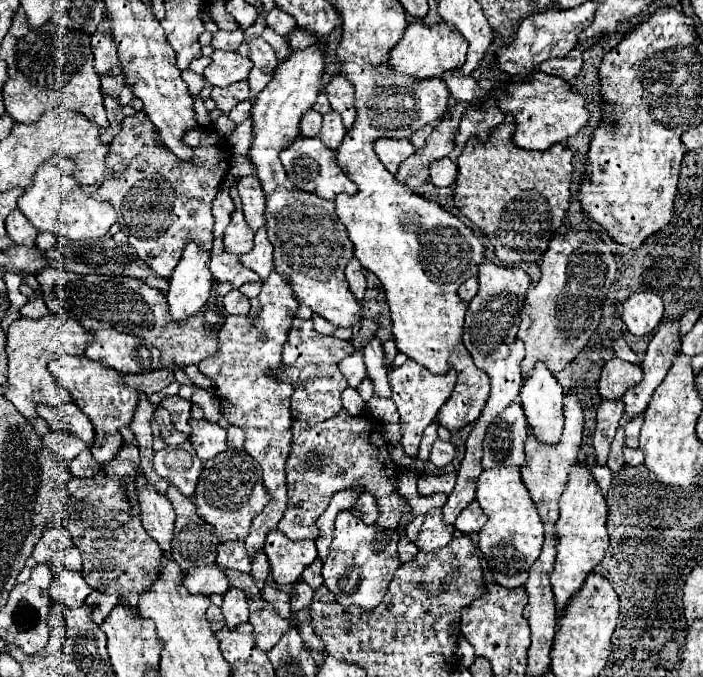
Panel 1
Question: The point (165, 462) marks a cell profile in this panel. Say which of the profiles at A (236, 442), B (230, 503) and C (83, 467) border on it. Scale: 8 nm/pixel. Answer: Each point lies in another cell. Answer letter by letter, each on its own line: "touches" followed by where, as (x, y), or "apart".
A: apart
B: touches (197, 480)
C: apart

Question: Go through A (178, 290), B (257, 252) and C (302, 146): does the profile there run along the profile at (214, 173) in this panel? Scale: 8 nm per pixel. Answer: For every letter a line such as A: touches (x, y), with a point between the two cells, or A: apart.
A: touches (183, 252)
B: apart
C: apart

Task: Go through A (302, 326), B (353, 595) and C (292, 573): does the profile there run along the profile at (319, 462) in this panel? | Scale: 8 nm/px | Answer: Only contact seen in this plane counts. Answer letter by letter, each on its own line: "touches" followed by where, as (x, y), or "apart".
A: touches (319, 422)
B: touches (385, 528)
C: touches (293, 539)

